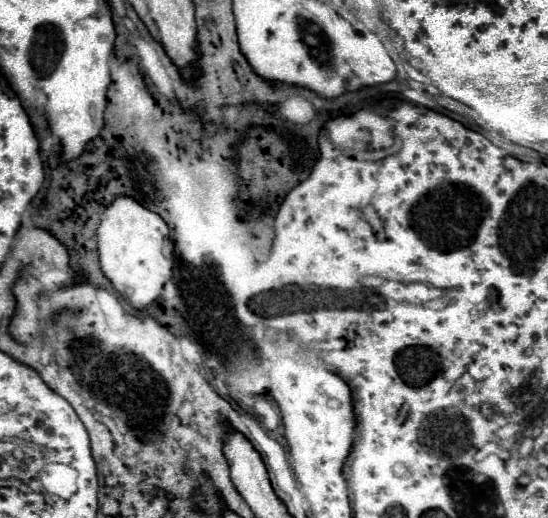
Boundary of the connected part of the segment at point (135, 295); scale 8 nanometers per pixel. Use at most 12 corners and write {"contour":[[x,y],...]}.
{"contour":[[114,198],[96,230],[102,272],[138,310],[172,278],[168,224]]}

